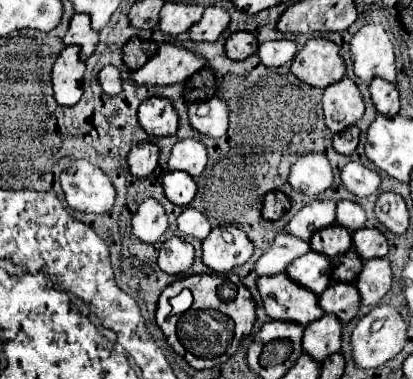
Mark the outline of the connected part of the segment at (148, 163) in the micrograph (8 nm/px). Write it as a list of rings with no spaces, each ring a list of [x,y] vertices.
[[[143,142],[135,146],[127,156],[129,174],[143,180],[151,176],[151,172],[157,168],[157,160],[159,160],[159,148],[151,142]]]

